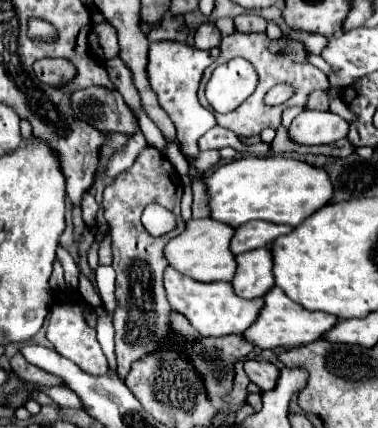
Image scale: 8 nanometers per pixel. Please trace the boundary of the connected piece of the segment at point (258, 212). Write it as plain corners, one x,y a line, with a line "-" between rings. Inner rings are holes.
248,155
232,159
220,165
212,175
204,175
202,181
208,187
210,217
232,227
240,227
242,223
254,219
298,227
306,217
330,203
334,195
330,175
322,167
282,155

